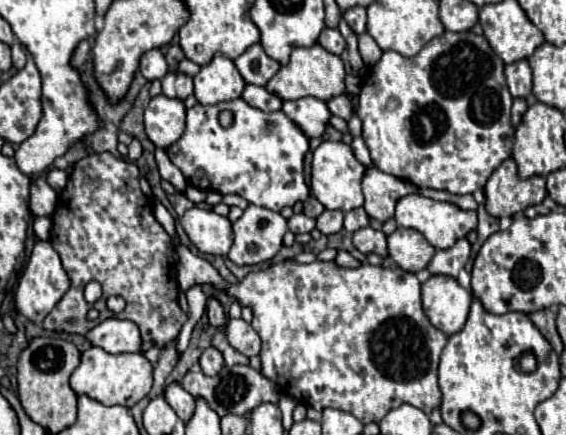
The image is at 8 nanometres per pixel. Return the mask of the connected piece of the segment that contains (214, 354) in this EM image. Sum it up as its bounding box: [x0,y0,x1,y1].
[199,347,223,375]

